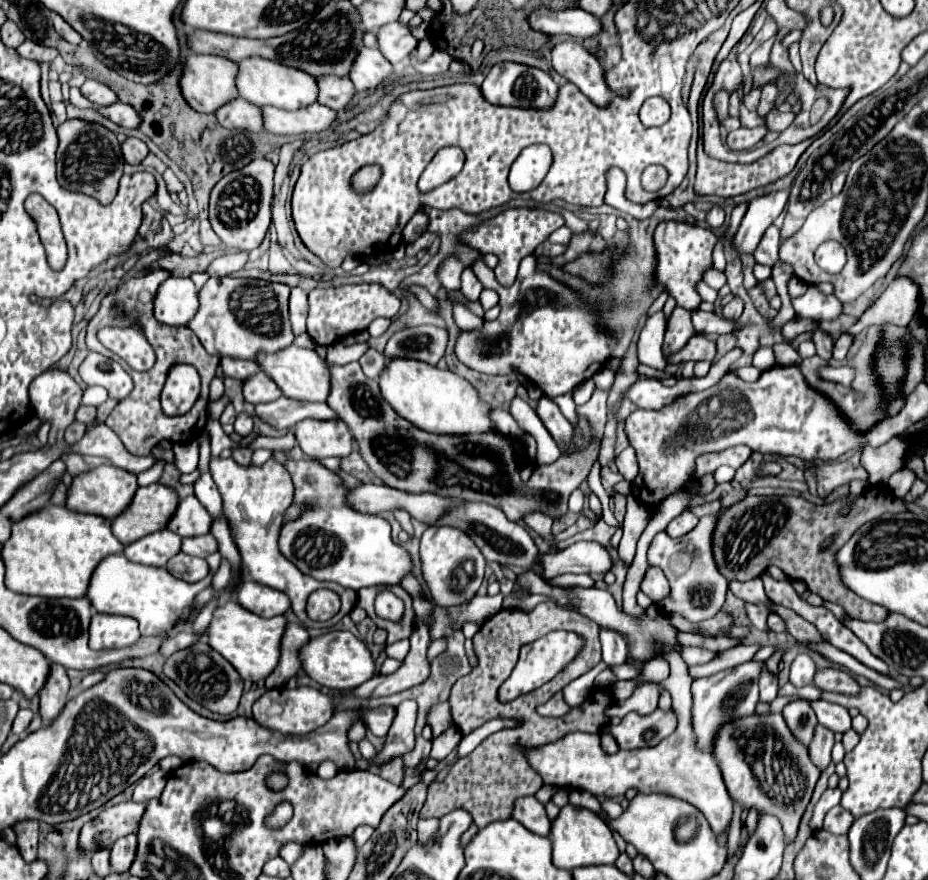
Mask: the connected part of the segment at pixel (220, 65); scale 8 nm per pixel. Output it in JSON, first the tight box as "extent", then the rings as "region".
{"extent":[181,54,239,112],"region":[[[193,54],[187,58],[183,78],[181,78],[181,92],[189,106],[197,112],[217,112],[227,102],[235,100],[239,96],[235,78],[239,74],[239,66],[223,56],[205,56],[205,54]]]}

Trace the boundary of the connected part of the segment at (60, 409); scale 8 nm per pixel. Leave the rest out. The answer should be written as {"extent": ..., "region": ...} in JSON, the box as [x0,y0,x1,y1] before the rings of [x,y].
{"extent":[29,368,83,432],"region":[[[49,368],[41,376],[37,376],[37,380],[29,388],[29,394],[33,412],[49,424],[53,424],[53,418],[59,418],[61,432],[65,432],[65,428],[75,422],[75,412],[81,404],[83,390],[67,370]]]}

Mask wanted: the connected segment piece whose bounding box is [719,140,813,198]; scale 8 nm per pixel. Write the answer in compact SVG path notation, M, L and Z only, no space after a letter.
M805 140L803 144L795 146L779 146L765 158L757 160L755 164L727 164L723 162L723 172L719 174L719 196L731 198L739 194L747 194L749 190L767 186L785 174L789 174L799 156L807 150L813 140Z

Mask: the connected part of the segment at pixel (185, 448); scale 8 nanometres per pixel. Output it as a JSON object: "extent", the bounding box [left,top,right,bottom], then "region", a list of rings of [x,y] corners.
{"extent":[175,442,199,474],"region":[[[189,442],[189,444],[175,444],[175,466],[179,468],[179,472],[189,474],[197,468],[199,462],[199,448],[197,442]]]}

